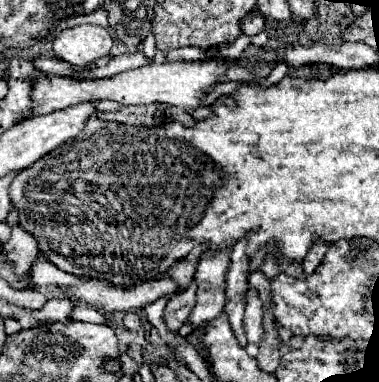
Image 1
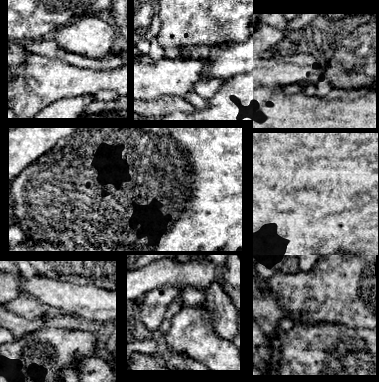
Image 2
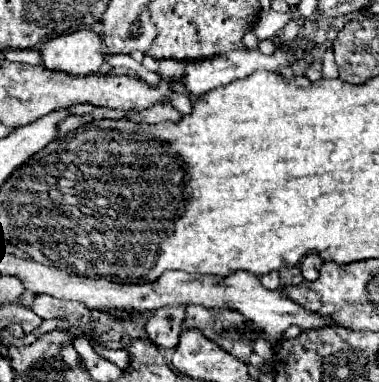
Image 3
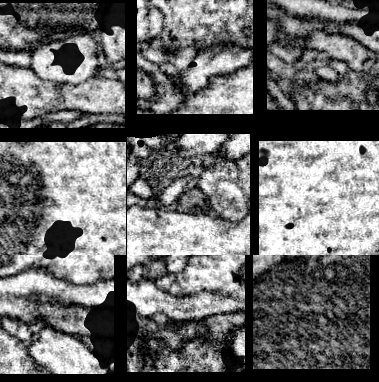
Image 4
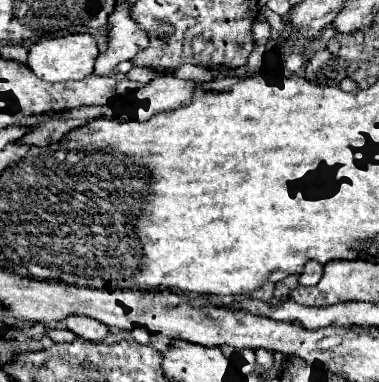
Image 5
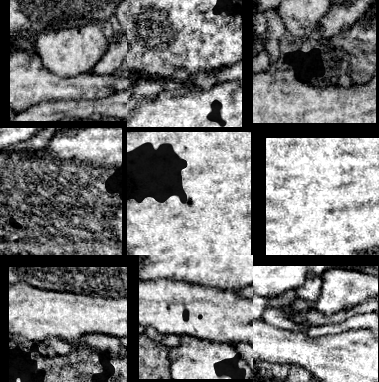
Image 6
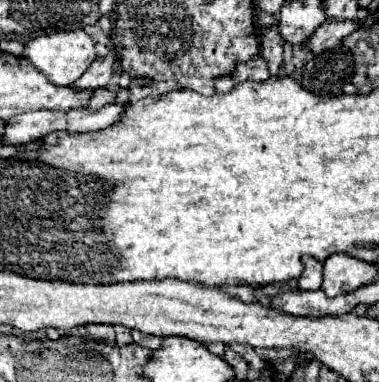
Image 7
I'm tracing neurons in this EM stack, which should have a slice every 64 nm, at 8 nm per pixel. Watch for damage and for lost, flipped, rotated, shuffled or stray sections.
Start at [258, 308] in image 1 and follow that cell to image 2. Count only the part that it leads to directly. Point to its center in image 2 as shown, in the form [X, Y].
[257, 337]

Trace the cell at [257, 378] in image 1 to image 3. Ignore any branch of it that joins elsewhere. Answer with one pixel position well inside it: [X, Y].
[196, 355]

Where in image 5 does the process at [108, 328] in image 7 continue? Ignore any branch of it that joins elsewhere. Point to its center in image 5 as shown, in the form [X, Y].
[92, 330]

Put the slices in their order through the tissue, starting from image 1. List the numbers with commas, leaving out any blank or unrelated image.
1, 2, 3, 4, 5, 6, 7

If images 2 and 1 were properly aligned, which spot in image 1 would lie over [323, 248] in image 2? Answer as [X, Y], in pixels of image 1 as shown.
[324, 243]

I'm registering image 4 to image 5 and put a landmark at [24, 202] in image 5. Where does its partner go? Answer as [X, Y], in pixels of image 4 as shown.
[267, 316]

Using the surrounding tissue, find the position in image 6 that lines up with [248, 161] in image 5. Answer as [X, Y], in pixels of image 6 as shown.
[245, 165]

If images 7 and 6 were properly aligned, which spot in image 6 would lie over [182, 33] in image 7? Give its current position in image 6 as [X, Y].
[170, 32]

